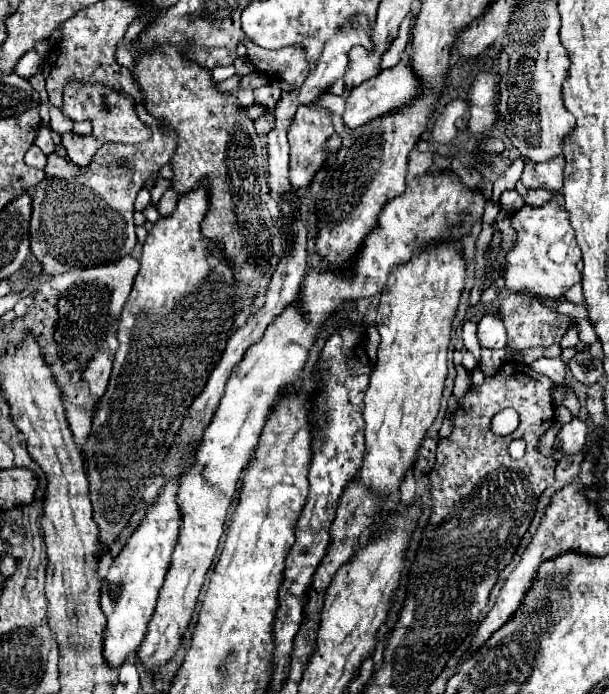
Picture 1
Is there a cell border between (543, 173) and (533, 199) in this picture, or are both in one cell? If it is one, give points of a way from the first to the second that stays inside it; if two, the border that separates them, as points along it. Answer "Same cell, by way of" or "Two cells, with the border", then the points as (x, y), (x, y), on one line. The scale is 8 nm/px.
Two cells, with the border (520, 180), (523, 182), (525, 186), (527, 186), (529, 190), (536, 190), (541, 188), (554, 193)

